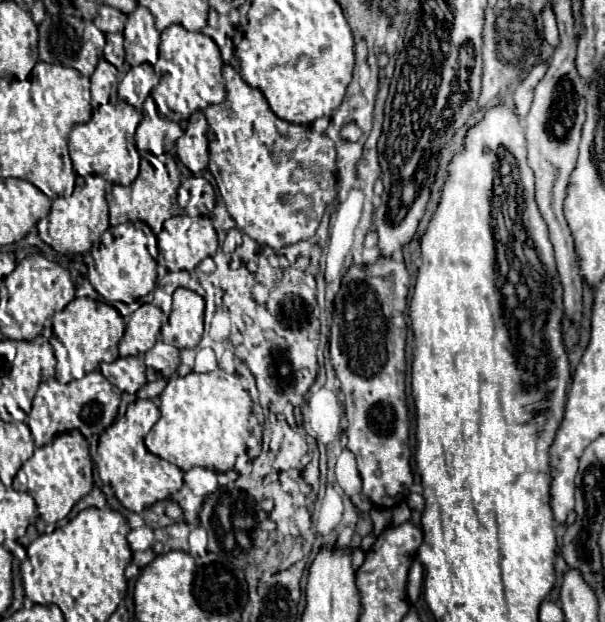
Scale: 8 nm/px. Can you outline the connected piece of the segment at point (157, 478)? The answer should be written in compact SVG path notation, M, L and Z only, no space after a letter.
M138 398L132 404L128 404L124 418L116 420L110 428L102 432L98 442L98 452L94 458L98 474L104 484L112 486L116 498L132 512L142 512L146 506L168 498L170 494L178 492L184 484L184 472L178 466L158 458L144 446L144 436L158 420L158 414L158 406L152 400Z

